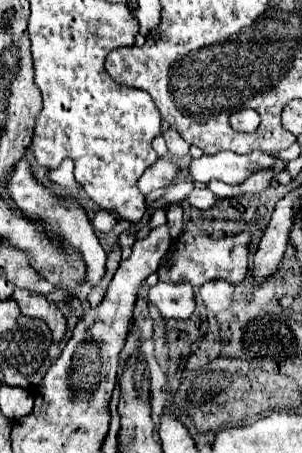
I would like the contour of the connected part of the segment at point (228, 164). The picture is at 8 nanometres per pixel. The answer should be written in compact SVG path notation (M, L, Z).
M223 151L217 155L203 155L191 161L189 175L199 183L209 183L211 179L219 179L223 183L243 183L251 173L273 169L277 163L275 155L253 151L247 155Z

